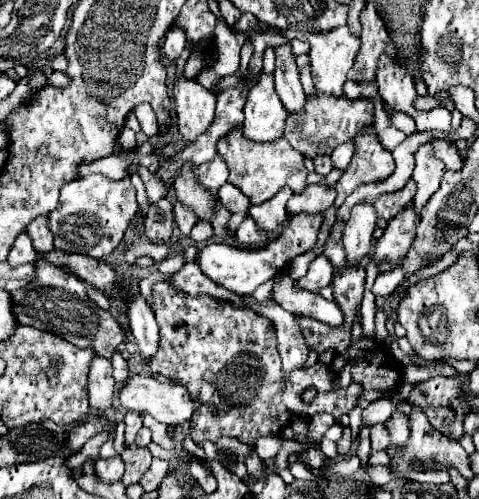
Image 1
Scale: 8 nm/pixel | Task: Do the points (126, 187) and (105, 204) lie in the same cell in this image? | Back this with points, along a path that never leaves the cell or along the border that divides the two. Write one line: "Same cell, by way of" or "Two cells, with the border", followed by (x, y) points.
Same cell, by way of (116, 194)

